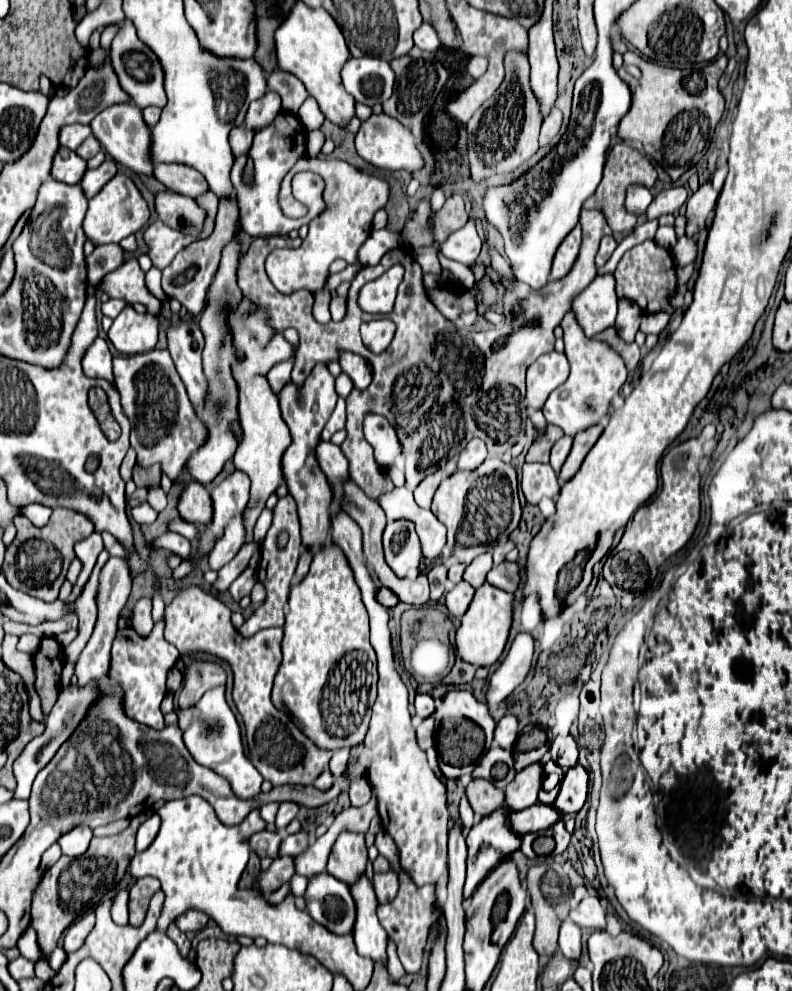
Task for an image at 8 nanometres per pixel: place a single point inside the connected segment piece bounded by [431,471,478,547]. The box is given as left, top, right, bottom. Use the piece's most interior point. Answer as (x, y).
(449, 503)

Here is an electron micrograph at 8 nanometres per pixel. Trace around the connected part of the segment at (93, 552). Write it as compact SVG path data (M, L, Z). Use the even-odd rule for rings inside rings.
M92 533L88 539L76 543L74 551L76 551L76 557L82 561L84 569L82 569L82 573L80 573L80 577L78 577L78 583L74 585L74 591L64 600L65 603L72 603L72 601L75 601L76 597L78 597L78 593L81 593L84 583L86 583L88 577L90 577L92 565L96 563L96 557L98 557L98 553L100 553L102 549L104 549L104 543L102 543L100 533Z

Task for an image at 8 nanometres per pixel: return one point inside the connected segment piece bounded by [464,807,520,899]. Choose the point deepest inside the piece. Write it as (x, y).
(490, 840)

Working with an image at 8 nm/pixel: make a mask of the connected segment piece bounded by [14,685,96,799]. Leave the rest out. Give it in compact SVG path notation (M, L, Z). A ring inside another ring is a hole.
M66 685L60 689L60 697L58 697L54 709L50 711L50 715L46 717L46 731L42 735L38 735L36 739L32 739L30 745L26 745L26 749L14 761L14 777L18 781L18 787L14 791L14 799L28 799L30 797L34 777L38 775L38 771L42 767L46 767L46 763L56 755L58 747L72 735L76 725L84 719L84 713L88 711L88 705L92 699L96 699L96 687L94 685L88 685L88 689L80 689L78 685Z

